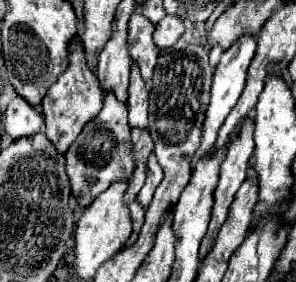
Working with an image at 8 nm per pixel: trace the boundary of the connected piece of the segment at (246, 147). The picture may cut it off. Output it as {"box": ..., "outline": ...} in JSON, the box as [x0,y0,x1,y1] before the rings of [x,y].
{"box":[199,123,253,265],"outline":[[[245,123],[241,127],[241,131],[239,131],[237,141],[229,147],[227,157],[221,163],[219,183],[217,183],[217,189],[213,193],[215,205],[213,205],[209,229],[207,229],[207,233],[205,233],[203,241],[201,241],[201,247],[199,247],[199,265],[203,263],[207,253],[211,251],[211,245],[213,245],[213,241],[217,237],[217,231],[221,229],[223,221],[227,219],[231,201],[233,201],[237,189],[241,187],[241,183],[245,181],[251,153],[253,153],[253,125]]]}

